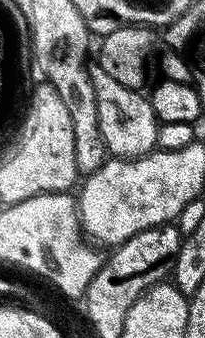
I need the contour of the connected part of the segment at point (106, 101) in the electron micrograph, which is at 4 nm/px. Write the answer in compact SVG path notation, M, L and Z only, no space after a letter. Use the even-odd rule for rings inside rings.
M96 63L89 66L88 80L96 103L98 134L104 139L107 154L114 159L133 159L155 152L160 122L152 111L149 96L124 87L124 83L116 83L116 79Z

